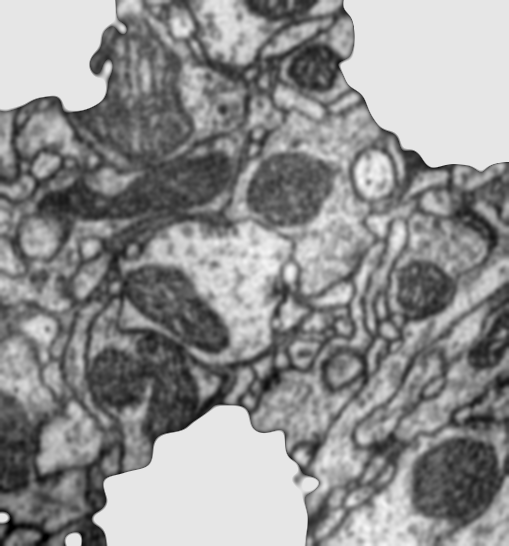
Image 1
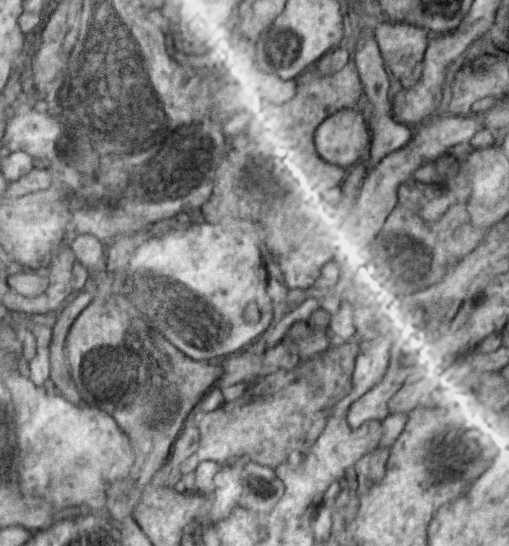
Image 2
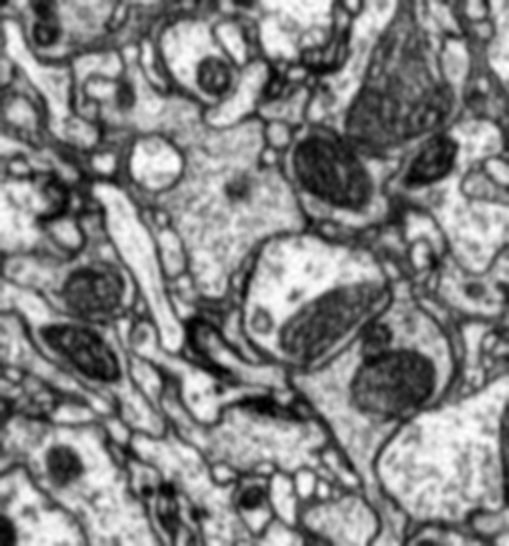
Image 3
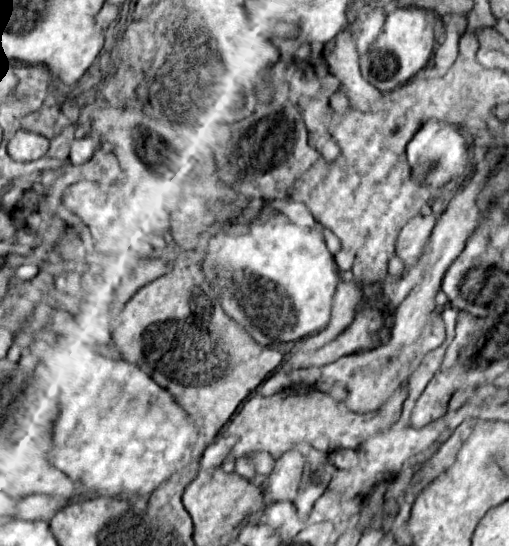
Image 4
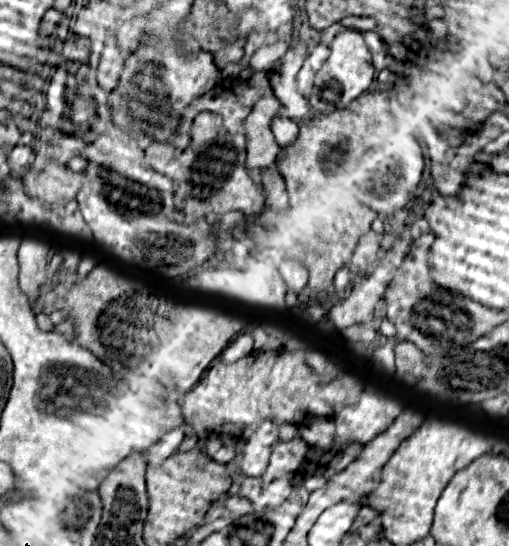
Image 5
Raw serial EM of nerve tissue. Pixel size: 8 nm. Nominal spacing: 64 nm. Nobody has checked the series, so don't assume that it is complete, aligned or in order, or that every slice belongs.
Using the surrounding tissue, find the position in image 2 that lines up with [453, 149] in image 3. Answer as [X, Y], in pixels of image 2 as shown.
[58, 143]

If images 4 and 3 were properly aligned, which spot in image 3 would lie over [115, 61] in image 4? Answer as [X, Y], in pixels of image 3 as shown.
[474, 79]

